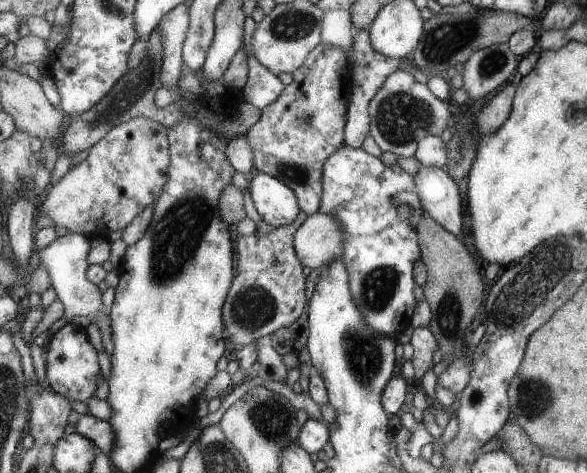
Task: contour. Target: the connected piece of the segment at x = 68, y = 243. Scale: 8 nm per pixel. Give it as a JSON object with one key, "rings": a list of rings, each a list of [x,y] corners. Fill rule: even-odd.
{"rings":[[[68,233],[61,234],[52,244],[44,250],[38,250],[37,258],[42,260],[44,268],[52,278],[52,284],[57,298],[65,304],[64,318],[74,320],[76,317],[96,316],[98,312],[107,312],[109,309],[102,304],[102,292],[96,284],[90,282],[87,272],[90,268],[88,257],[92,250],[92,240],[86,234]]]}

